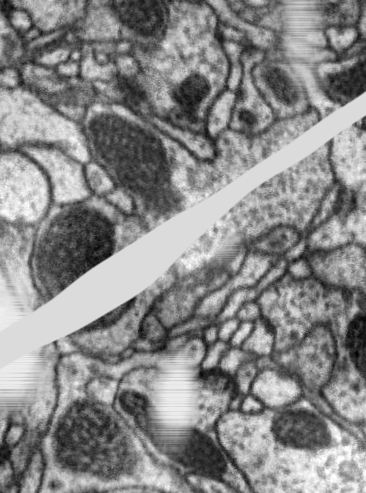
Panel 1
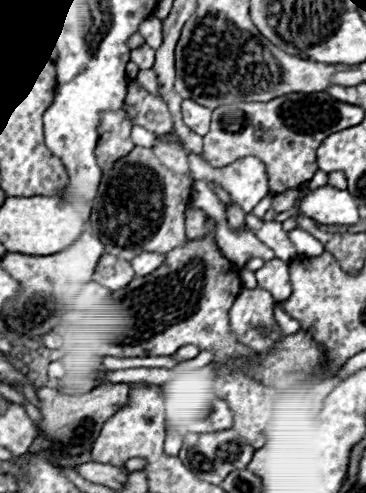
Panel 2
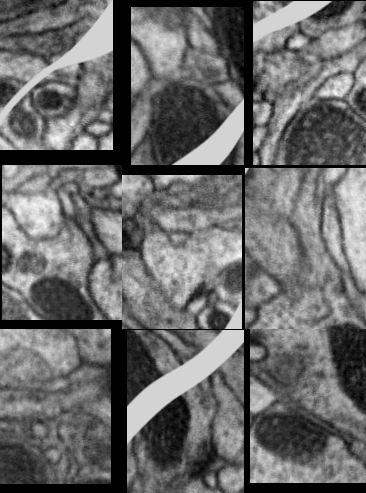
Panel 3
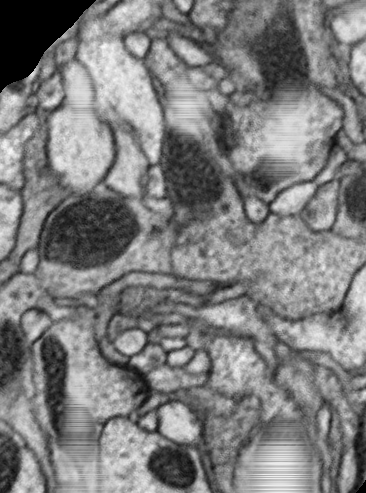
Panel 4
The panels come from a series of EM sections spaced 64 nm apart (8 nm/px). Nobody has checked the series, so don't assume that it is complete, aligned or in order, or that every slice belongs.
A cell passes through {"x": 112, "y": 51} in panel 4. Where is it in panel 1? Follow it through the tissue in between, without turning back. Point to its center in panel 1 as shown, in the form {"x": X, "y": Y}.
{"x": 16, "y": 115}

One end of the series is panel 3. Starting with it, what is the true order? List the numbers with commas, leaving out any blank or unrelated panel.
3, 2, 1, 4

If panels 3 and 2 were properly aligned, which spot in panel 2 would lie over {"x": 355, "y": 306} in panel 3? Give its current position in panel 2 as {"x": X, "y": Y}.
{"x": 365, "y": 352}

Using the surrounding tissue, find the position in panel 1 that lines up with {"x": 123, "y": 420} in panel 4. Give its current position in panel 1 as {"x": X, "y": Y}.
{"x": 229, "y": 415}

